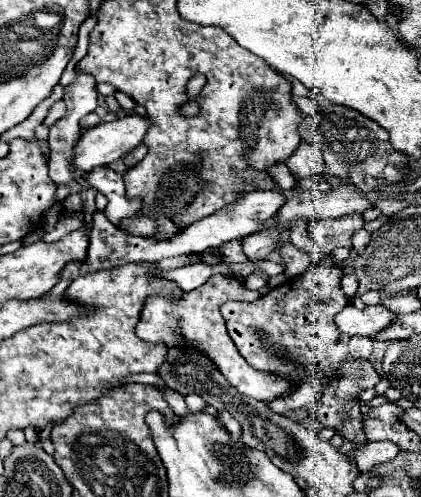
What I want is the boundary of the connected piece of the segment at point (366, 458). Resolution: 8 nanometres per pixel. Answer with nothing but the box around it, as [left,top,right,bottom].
[352,441,398,473]

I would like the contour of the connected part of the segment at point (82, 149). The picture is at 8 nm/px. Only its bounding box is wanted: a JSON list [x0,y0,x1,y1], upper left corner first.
[72,115,150,171]

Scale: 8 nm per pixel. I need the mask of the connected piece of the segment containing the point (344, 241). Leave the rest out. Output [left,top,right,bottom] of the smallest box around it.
[308,213,364,253]

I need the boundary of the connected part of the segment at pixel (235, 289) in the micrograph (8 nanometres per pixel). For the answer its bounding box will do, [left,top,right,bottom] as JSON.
[136,275,296,401]

